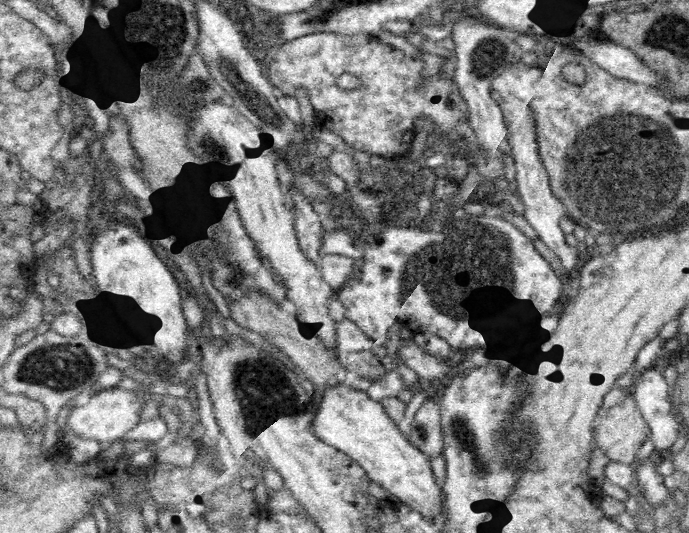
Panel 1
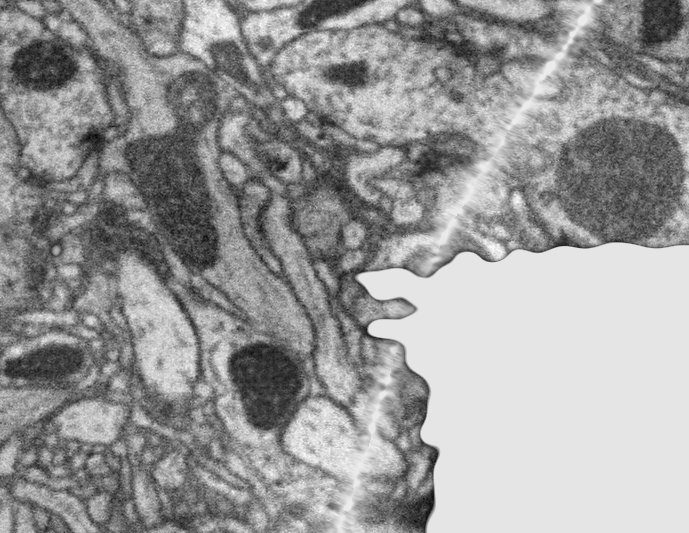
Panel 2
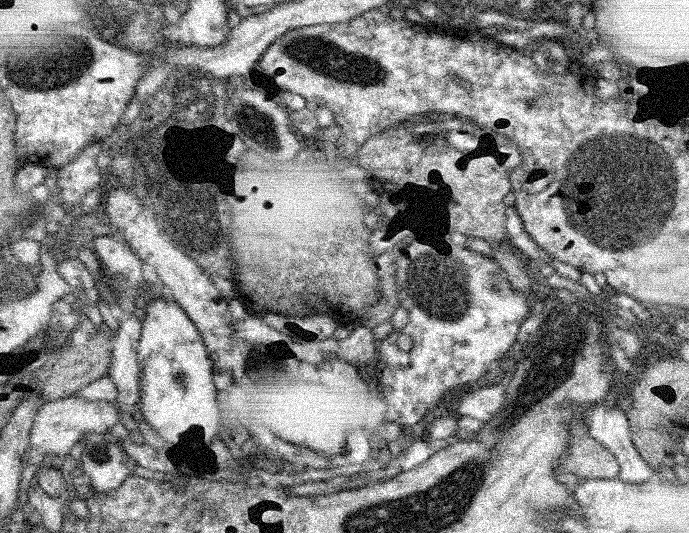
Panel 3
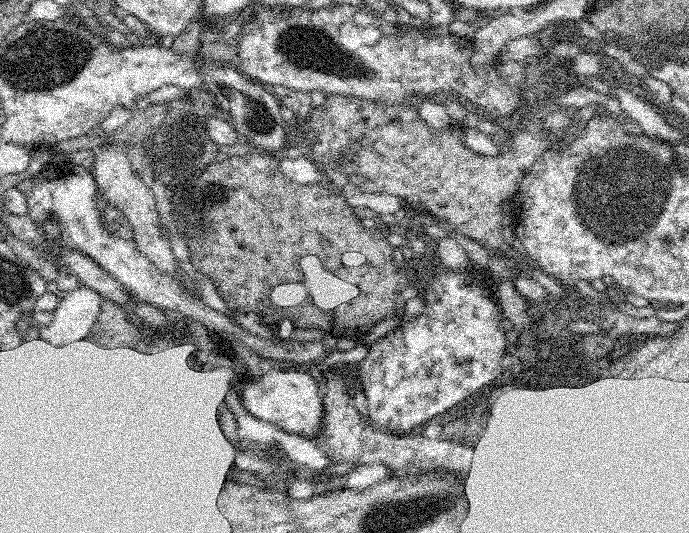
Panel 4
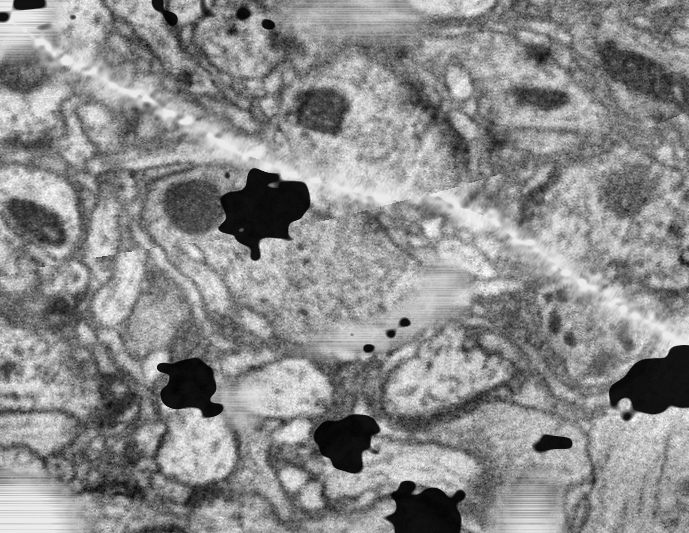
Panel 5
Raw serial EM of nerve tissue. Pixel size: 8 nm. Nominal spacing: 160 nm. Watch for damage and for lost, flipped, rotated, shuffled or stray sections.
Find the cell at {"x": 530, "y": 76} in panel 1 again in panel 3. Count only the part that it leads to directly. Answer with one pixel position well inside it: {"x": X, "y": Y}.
{"x": 636, "y": 196}

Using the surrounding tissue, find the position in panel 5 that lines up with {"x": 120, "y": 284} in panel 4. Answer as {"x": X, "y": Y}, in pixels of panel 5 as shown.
{"x": 144, "y": 284}

